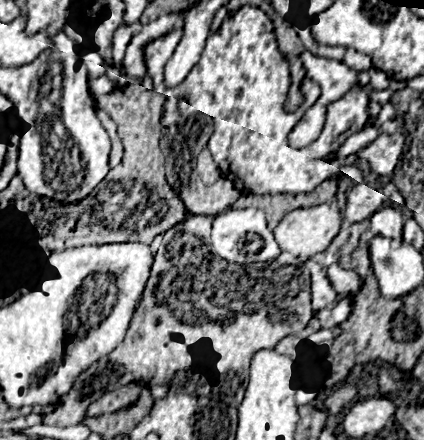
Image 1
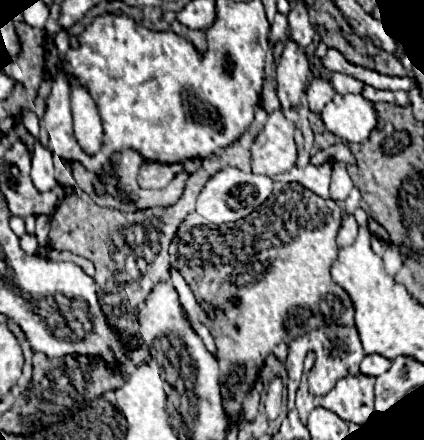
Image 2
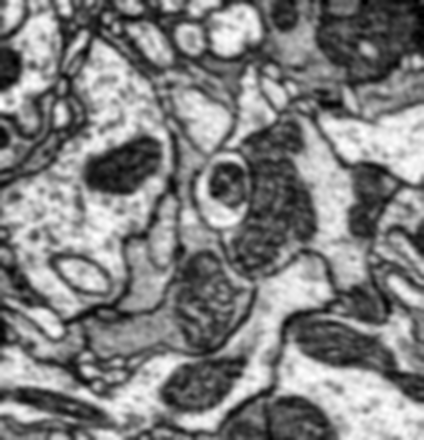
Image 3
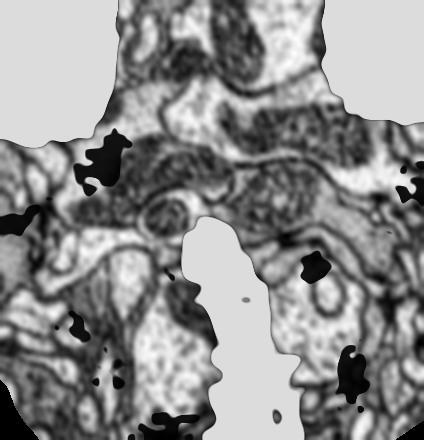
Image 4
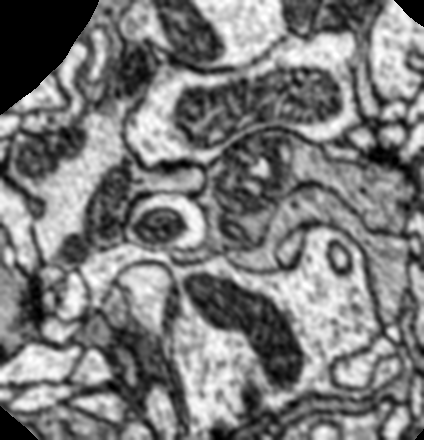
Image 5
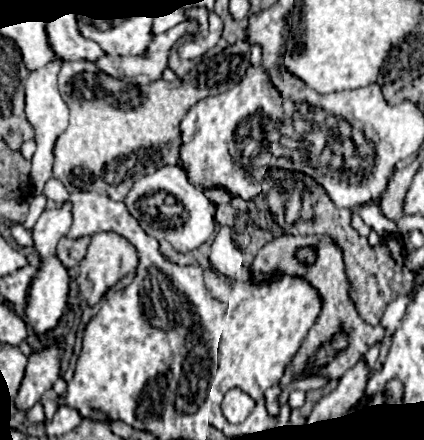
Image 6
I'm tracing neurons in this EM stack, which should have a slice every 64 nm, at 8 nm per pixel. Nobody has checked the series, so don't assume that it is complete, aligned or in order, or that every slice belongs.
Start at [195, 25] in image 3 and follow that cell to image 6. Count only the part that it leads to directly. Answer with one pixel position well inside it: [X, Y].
[13, 287]

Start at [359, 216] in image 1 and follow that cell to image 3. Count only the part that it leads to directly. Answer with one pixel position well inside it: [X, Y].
[152, 42]

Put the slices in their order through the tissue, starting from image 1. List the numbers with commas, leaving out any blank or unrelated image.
1, 2, 3, 4, 5, 6

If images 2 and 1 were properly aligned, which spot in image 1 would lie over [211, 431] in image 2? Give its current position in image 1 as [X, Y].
[68, 391]

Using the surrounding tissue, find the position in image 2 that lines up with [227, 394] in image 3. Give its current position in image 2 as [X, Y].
[91, 354]

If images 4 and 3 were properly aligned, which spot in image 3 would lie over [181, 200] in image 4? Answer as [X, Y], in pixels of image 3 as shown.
[243, 204]

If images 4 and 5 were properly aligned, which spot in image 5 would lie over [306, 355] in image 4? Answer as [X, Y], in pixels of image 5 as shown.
[338, 329]

